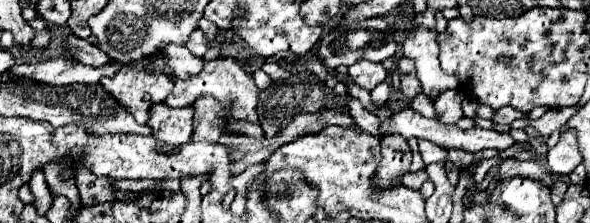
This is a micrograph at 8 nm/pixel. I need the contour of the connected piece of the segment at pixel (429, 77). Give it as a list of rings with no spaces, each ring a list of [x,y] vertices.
[[[422,26],[414,32],[414,36],[410,36],[410,32],[406,32],[402,50],[404,50],[406,58],[414,60],[418,78],[422,82],[424,96],[428,96],[430,100],[436,100],[436,96],[440,96],[440,92],[458,88],[458,80],[454,76],[448,76],[440,68],[440,62],[438,62],[440,46],[432,32],[426,32]]]

